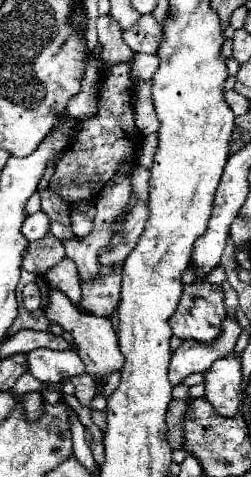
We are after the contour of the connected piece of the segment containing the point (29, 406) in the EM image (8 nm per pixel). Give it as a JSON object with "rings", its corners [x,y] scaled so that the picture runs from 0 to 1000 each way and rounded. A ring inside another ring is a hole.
{"rings":[[[108,822],[84,830],[84,843],[92,843],[92,872],[108,876],[108,885],[139,885],[155,872],[171,872],[179,834],[163,822]]]}

